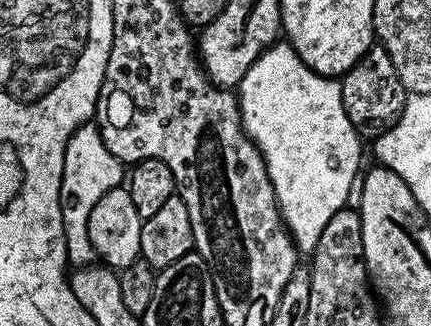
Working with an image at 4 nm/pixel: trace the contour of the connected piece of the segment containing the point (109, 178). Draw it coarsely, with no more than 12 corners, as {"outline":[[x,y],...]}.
{"outline":[[96,124],[69,136],[61,214],[73,267],[95,261],[91,207],[118,188],[123,163]]}

